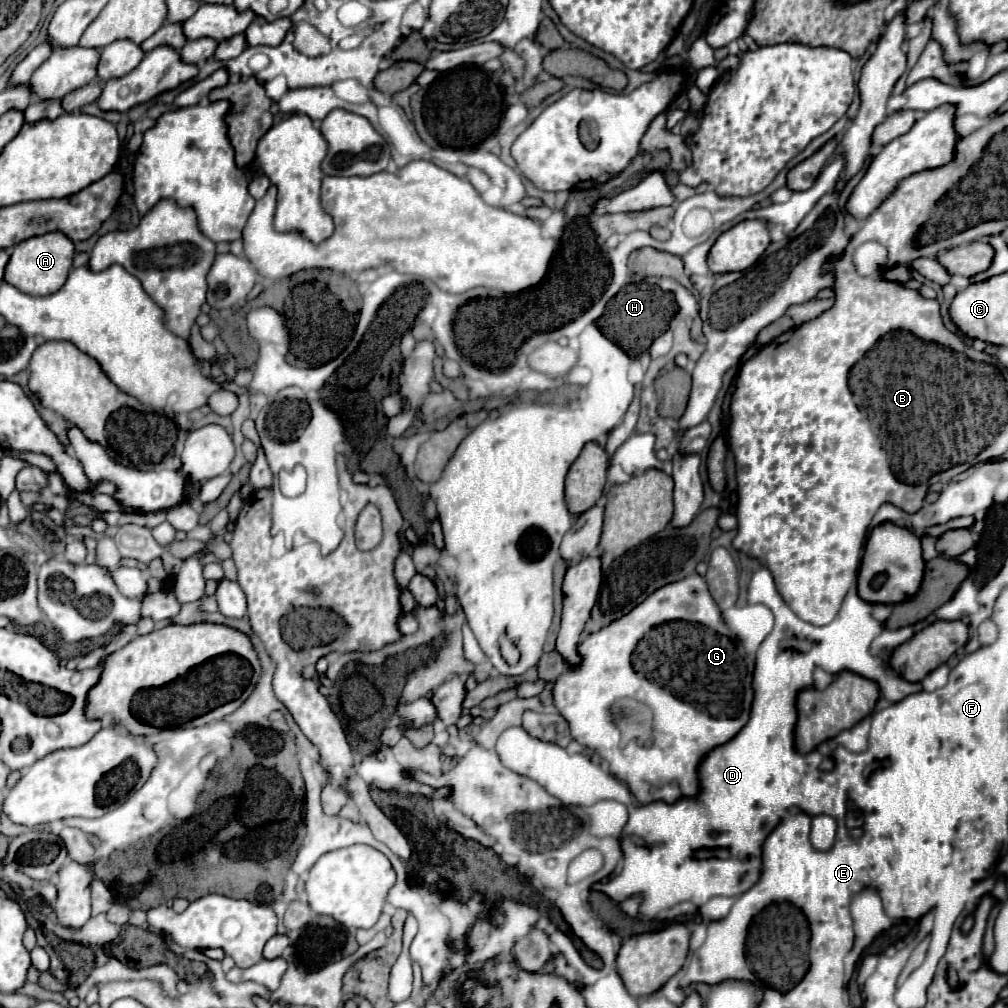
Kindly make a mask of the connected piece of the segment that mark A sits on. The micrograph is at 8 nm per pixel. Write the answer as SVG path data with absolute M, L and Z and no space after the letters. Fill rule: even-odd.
M47 233L41 237L25 239L11 253L11 259L5 269L5 281L31 295L55 293L65 283L65 279L71 271L73 255L75 255L73 241L63 233Z

